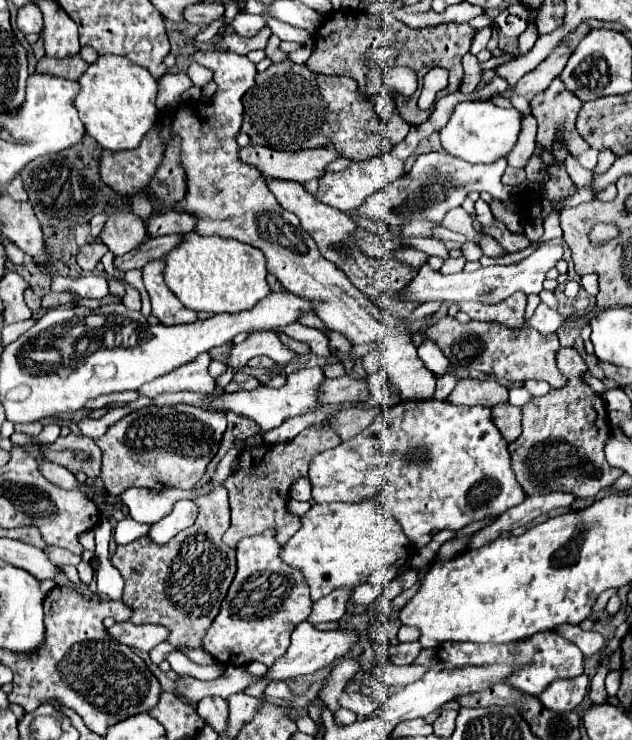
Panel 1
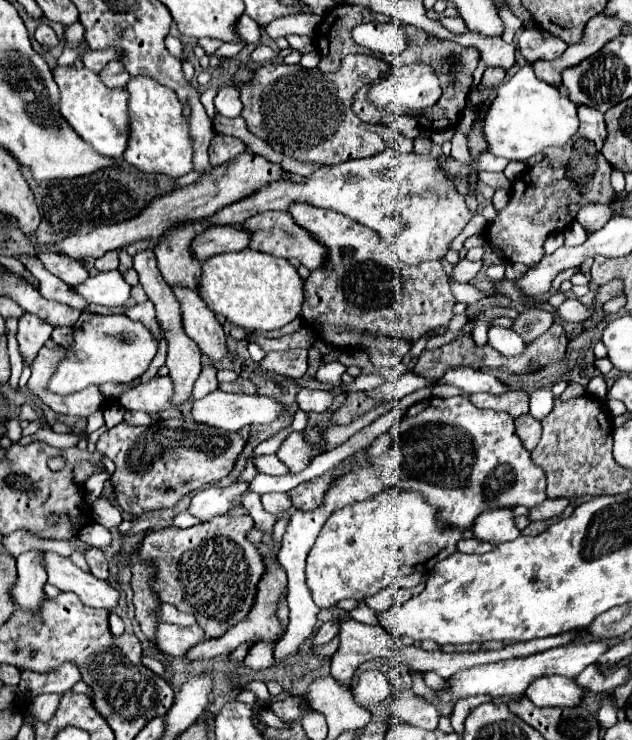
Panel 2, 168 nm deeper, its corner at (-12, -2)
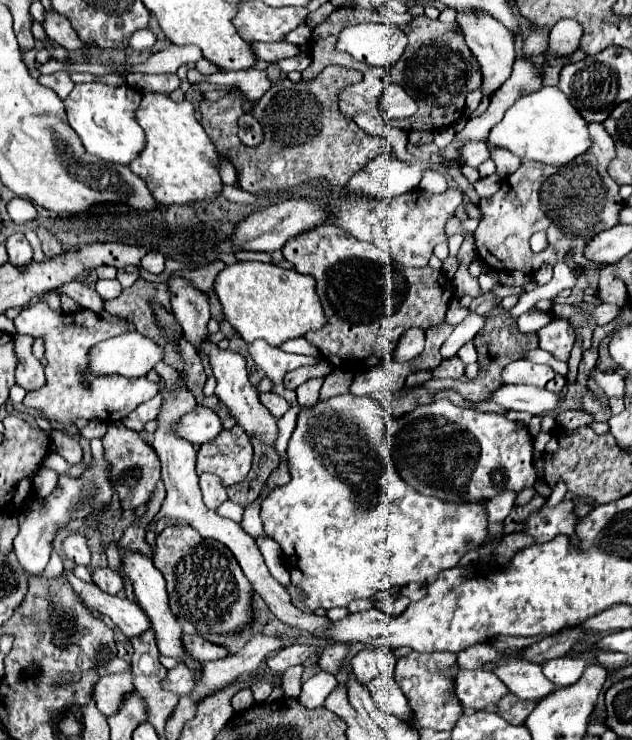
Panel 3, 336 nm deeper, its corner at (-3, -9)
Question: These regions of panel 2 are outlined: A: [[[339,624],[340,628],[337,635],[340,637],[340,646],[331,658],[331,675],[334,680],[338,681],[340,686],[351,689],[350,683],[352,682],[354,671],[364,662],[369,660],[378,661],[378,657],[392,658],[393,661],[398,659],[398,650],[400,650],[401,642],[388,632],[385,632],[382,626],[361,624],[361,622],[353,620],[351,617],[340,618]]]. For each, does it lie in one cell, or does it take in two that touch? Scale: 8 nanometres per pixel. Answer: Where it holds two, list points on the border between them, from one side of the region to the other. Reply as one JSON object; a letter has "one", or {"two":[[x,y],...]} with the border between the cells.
{"A":"one"}

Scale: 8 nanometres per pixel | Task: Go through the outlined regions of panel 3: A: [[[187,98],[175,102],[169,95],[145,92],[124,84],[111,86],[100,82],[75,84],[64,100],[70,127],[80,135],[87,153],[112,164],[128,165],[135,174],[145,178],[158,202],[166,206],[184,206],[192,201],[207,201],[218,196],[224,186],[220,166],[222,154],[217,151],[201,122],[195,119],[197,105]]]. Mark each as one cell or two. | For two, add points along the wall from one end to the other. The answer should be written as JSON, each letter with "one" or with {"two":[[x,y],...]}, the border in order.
{"A":{"two":[[143,94],[136,109],[135,118],[144,131],[145,146],[129,165]]}}

